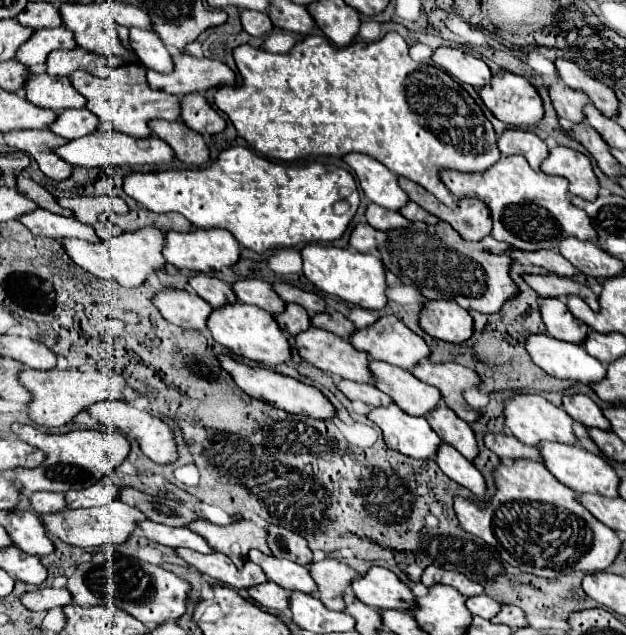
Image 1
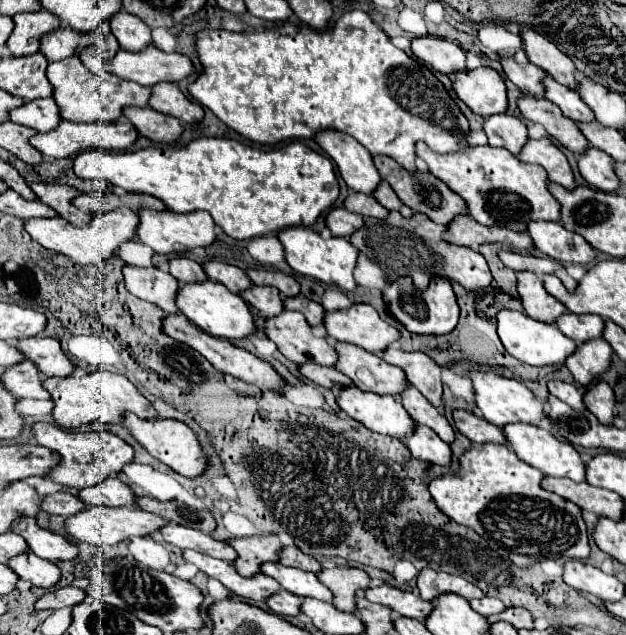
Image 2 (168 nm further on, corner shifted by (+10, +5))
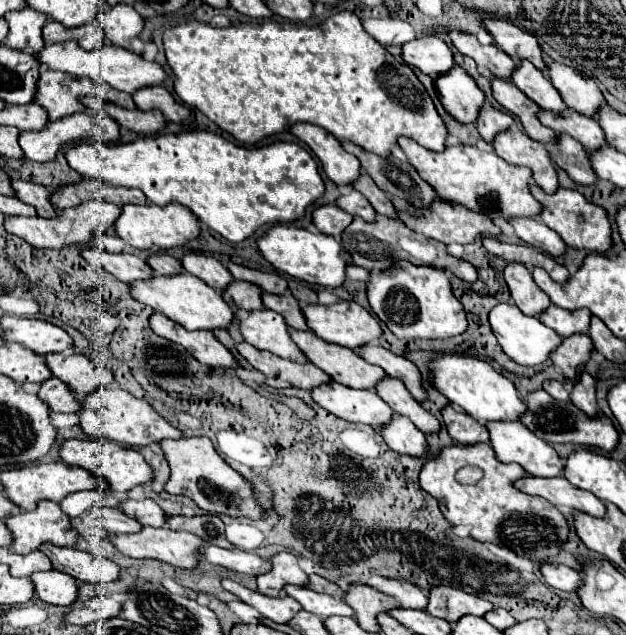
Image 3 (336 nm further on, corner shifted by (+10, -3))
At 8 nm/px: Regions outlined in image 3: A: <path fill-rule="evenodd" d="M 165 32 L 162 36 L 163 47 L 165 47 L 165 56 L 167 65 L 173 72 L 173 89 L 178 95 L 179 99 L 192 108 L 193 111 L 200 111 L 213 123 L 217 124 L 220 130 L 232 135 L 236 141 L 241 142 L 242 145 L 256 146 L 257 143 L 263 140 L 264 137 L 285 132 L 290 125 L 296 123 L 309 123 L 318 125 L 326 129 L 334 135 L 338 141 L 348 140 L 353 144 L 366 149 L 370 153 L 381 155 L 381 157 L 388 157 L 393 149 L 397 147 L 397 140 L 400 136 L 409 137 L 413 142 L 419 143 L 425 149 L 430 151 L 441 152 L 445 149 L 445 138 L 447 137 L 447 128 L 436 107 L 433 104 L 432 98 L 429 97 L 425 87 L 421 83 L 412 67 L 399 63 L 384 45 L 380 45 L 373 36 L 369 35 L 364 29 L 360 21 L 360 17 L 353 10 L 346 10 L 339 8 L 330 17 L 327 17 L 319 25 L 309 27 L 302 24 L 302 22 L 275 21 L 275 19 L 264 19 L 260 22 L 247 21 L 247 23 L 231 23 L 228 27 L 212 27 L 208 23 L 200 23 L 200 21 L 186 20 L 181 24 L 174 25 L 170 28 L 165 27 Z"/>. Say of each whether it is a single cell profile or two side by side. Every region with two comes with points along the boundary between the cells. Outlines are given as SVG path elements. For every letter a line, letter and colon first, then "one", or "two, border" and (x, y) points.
A: one

